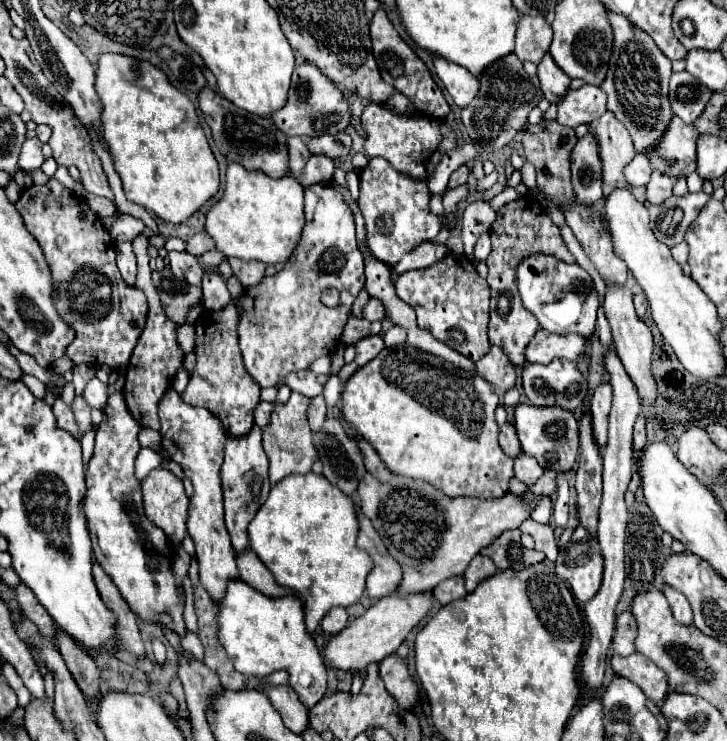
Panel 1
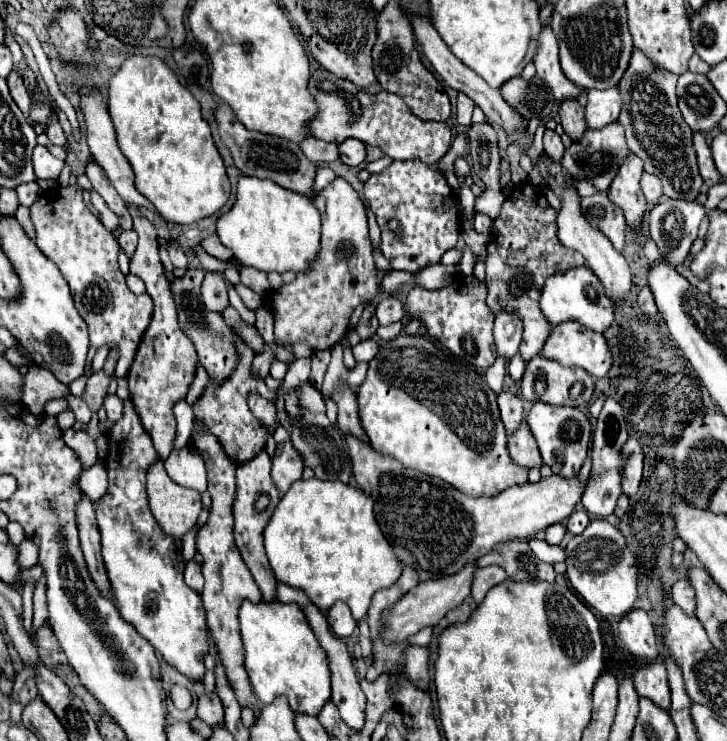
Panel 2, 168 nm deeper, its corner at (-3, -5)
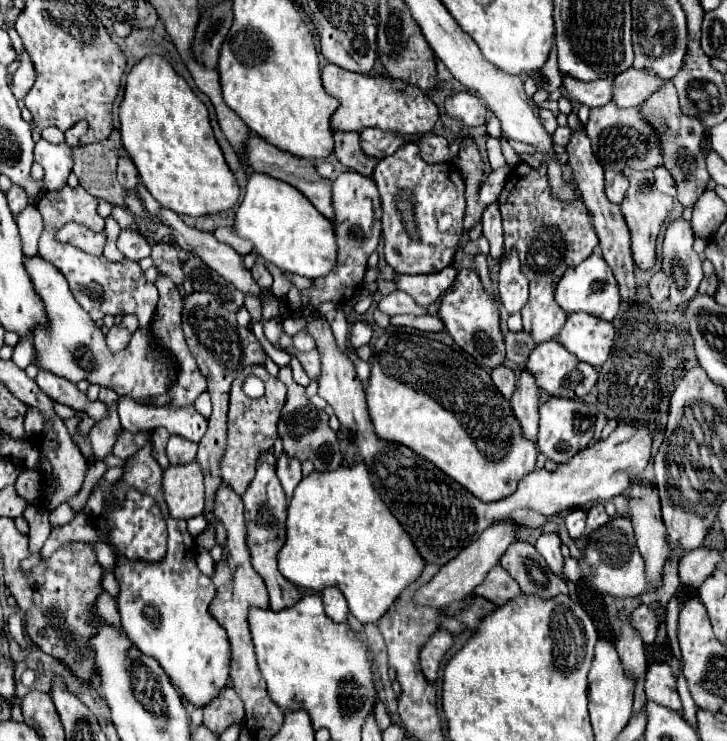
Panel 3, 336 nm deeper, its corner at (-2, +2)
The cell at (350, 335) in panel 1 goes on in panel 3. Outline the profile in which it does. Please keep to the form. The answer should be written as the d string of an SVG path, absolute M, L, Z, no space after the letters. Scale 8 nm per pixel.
M424 314L424 316L392 316L390 322L396 324L396 326L410 326L410 328L418 328L418 330L424 330L424 332L444 330L440 318L428 316L428 314Z

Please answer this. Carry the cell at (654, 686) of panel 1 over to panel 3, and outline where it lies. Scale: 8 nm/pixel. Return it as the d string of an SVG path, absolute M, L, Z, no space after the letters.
M654 662L648 666L644 690L646 690L648 700L662 704L662 706L676 710L676 712L682 710L682 702L680 702L680 696L676 692L676 680L674 680L668 664Z

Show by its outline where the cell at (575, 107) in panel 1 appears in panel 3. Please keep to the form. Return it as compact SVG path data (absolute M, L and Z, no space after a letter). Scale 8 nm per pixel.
M628 68L626 72L614 78L612 102L620 108L640 106L656 88L660 86L660 78L650 70Z

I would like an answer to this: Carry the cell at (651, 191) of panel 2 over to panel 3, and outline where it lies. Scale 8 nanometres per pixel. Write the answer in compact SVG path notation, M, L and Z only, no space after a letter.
M662 166L654 168L654 184L658 188L658 192L668 194L668 196L676 196L676 188L674 188L674 180L670 176L670 172Z

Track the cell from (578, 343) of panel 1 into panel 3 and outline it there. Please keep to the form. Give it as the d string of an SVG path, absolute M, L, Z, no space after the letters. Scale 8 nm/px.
M586 312L568 314L562 332L556 336L568 352L592 366L602 366L612 350L614 326Z

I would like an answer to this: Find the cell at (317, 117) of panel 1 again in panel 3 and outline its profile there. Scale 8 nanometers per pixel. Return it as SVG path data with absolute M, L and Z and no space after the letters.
M326 64L322 68L322 84L328 94L340 100L338 110L330 118L334 130L360 132L364 128L382 128L384 132L394 132L404 138L420 138L422 134L430 132L440 118L438 106L426 94L406 82L392 80L388 76L364 76L334 64Z

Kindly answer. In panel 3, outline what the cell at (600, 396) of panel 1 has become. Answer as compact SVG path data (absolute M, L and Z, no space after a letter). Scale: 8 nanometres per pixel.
M592 506L588 510L588 520L586 520L586 530L584 530L584 536L588 536L590 532L594 532L596 528L604 526L608 522L608 514L604 510L604 506Z

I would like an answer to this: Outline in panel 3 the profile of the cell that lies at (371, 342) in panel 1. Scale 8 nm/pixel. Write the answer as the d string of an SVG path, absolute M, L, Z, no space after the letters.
M356 320L350 328L350 344L352 348L360 348L360 346L366 346L372 338L372 328L368 326L368 322L364 320Z

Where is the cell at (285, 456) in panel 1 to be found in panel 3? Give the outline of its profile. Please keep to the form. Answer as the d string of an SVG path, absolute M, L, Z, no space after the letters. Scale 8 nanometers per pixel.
M282 452L278 456L278 462L276 462L276 470L278 470L278 480L286 492L286 496L290 498L294 488L298 486L298 482L302 480L302 470L300 470L300 460L294 460L294 458L288 458L286 452Z

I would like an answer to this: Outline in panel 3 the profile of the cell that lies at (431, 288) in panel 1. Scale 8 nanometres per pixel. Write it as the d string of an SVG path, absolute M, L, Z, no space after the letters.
M462 270L452 288L448 288L438 306L438 318L444 322L444 330L452 336L452 340L470 356L478 360L484 368L498 368L506 360L504 338L500 332L500 314L492 304L490 296L480 284L480 278L474 270Z

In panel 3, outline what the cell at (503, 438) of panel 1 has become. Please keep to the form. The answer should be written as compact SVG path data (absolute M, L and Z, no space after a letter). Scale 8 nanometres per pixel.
M502 364L500 368L492 370L492 380L494 380L496 388L502 392L502 396L506 396L506 400L510 400L510 396L514 394L514 388L516 388L514 370Z

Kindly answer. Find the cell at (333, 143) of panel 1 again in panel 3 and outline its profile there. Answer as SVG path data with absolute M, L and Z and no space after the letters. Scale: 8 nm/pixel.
M364 128L360 132L360 140L362 140L362 152L368 158L378 158L378 160L384 156L390 156L404 142L402 136L382 132L376 128Z

